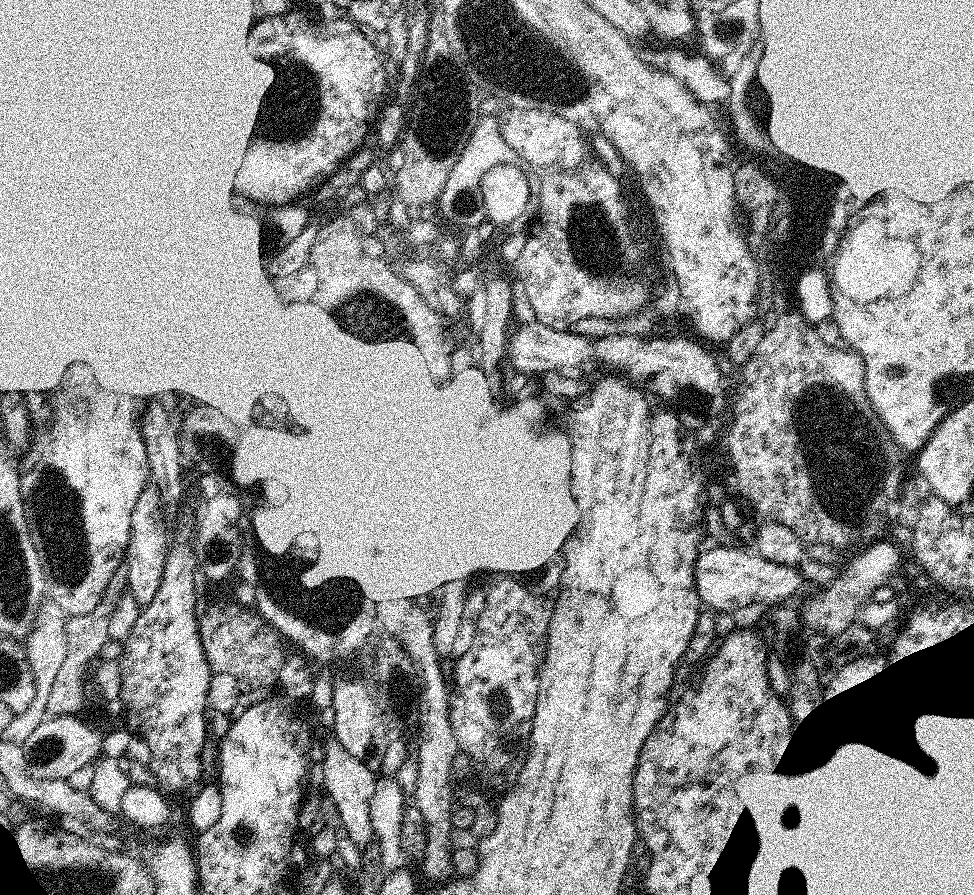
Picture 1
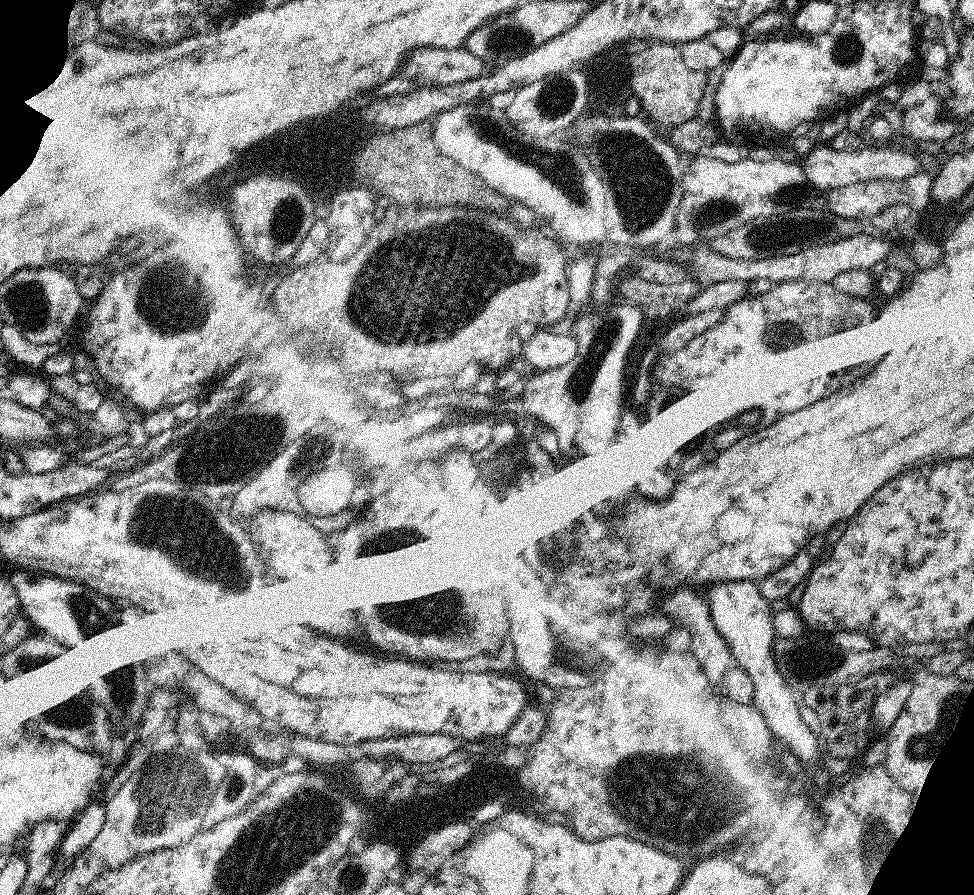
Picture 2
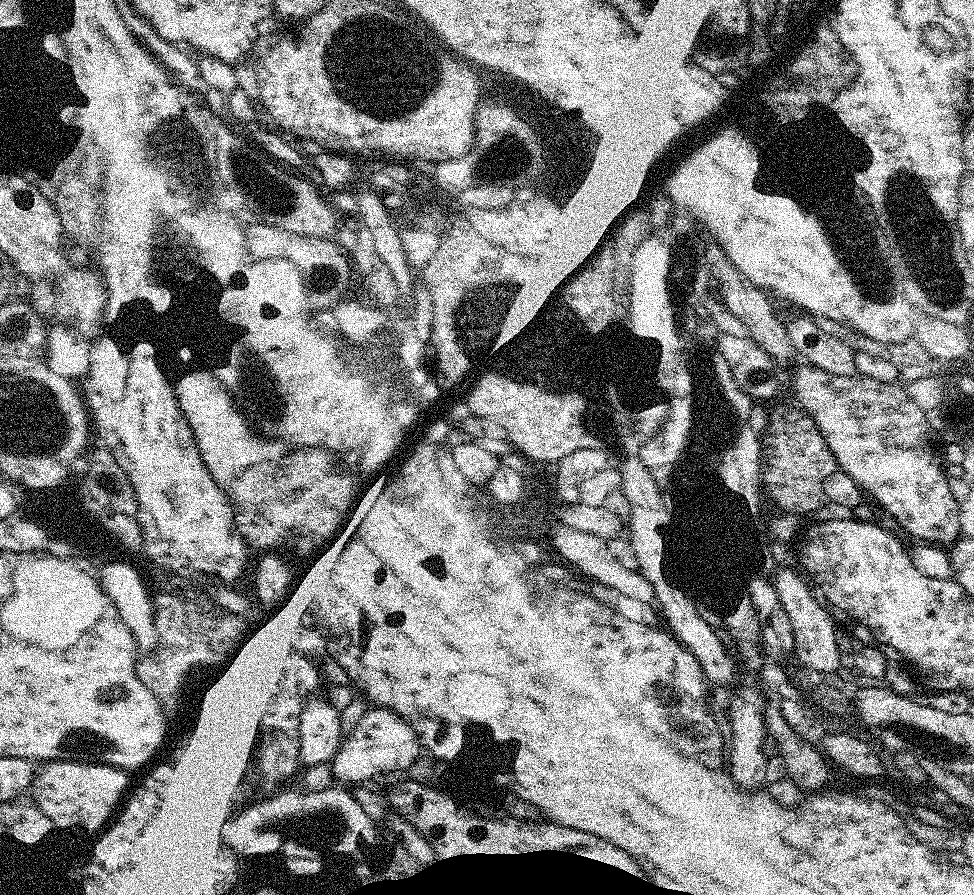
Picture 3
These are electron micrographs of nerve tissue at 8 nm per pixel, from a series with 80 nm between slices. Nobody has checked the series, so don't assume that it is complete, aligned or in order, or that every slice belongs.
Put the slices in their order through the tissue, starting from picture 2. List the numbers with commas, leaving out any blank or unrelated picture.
2, 1, 3

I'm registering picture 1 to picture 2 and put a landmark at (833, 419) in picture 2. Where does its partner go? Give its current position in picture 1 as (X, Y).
(559, 717)

